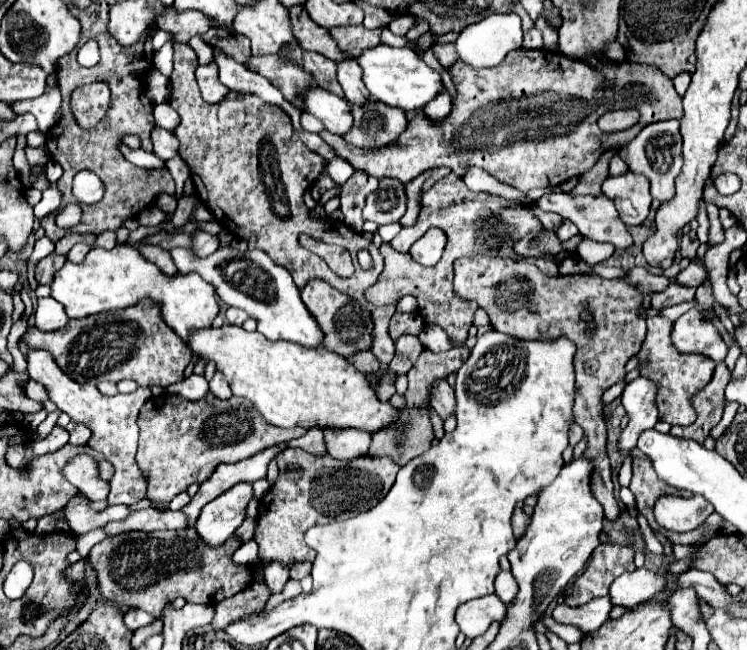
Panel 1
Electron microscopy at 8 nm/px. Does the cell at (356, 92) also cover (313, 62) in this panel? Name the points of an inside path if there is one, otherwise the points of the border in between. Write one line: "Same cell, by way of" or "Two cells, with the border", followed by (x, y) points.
Two cells, with the border (336, 62), (337, 80), (338, 83), (341, 85), (345, 98)

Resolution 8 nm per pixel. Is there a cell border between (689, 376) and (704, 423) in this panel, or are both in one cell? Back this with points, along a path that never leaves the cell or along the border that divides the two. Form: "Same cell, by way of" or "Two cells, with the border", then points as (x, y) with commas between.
Two cells, with the border (672, 426), (687, 427), (694, 423), (697, 413), (693, 408), (691, 398), (695, 394), (700, 393), (712, 380), (717, 364)

